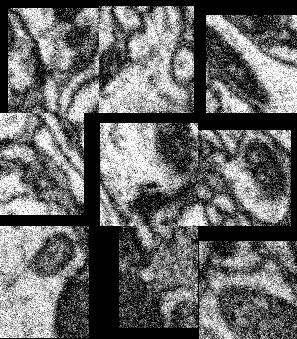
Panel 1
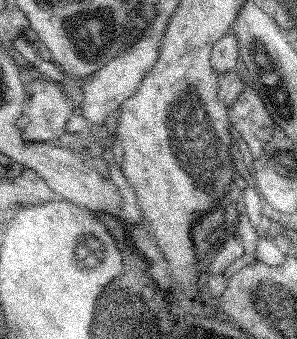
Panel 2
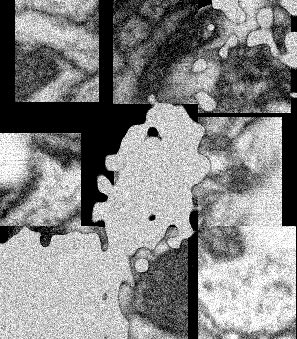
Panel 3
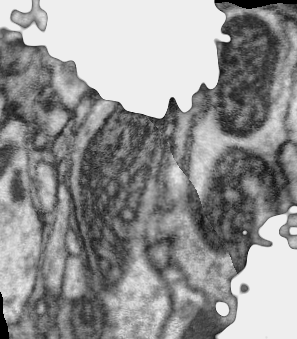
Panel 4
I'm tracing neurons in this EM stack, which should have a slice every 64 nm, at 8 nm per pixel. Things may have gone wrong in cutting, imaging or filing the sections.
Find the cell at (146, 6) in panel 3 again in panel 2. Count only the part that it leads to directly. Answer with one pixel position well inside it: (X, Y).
(254, 122)

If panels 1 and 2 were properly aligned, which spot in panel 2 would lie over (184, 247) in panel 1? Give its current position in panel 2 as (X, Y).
(189, 263)

